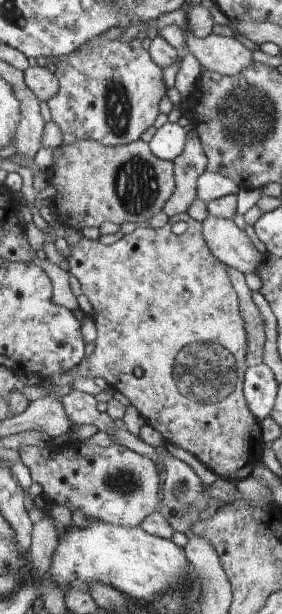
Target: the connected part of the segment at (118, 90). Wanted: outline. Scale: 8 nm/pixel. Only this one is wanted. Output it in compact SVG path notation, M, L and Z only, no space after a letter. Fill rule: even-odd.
M133 32L115 41L109 41L104 33L93 42L82 47L77 59L60 59L55 74L60 79L60 93L47 101L52 121L61 129L63 144L80 140L96 140L105 146L119 146L140 140L140 136L153 126L159 115L159 101L165 95L161 79L161 67L152 61L151 55L143 49L142 42Z

